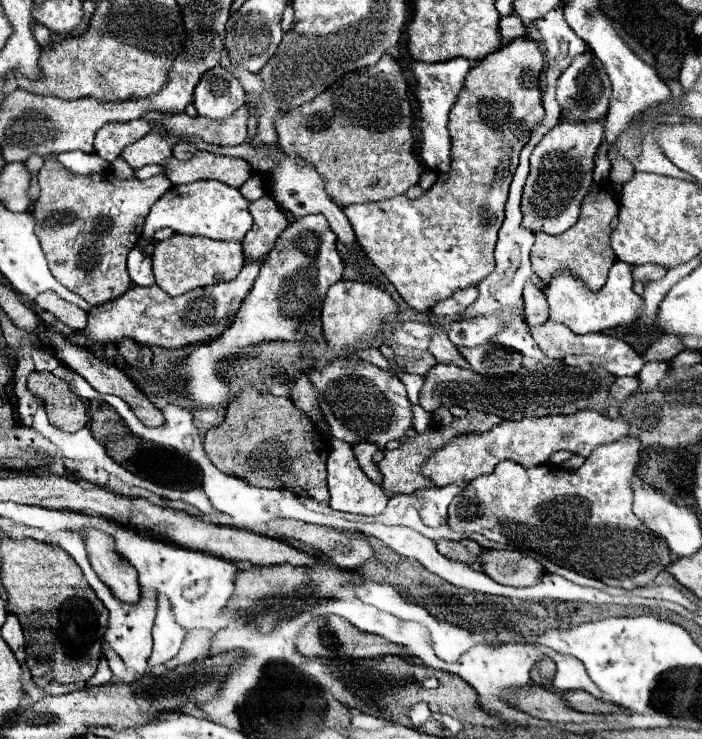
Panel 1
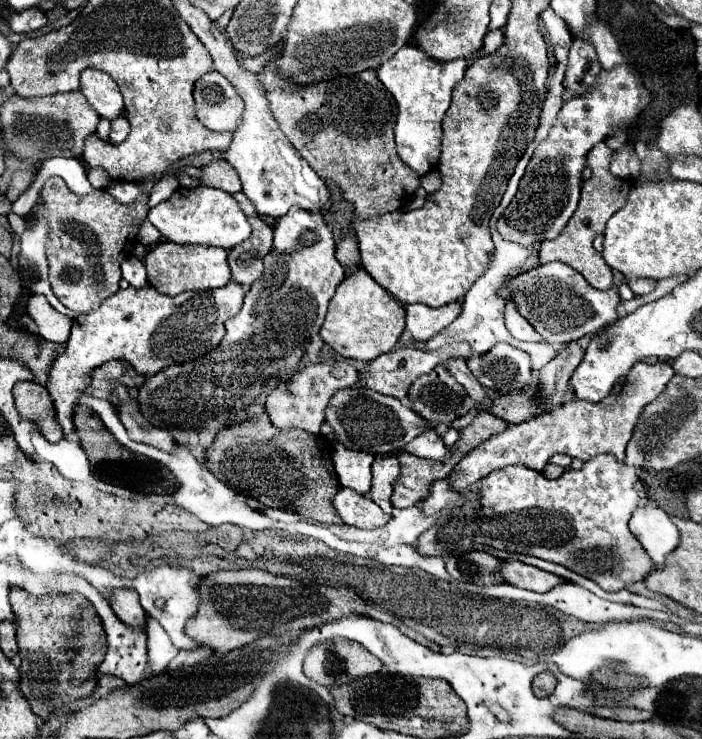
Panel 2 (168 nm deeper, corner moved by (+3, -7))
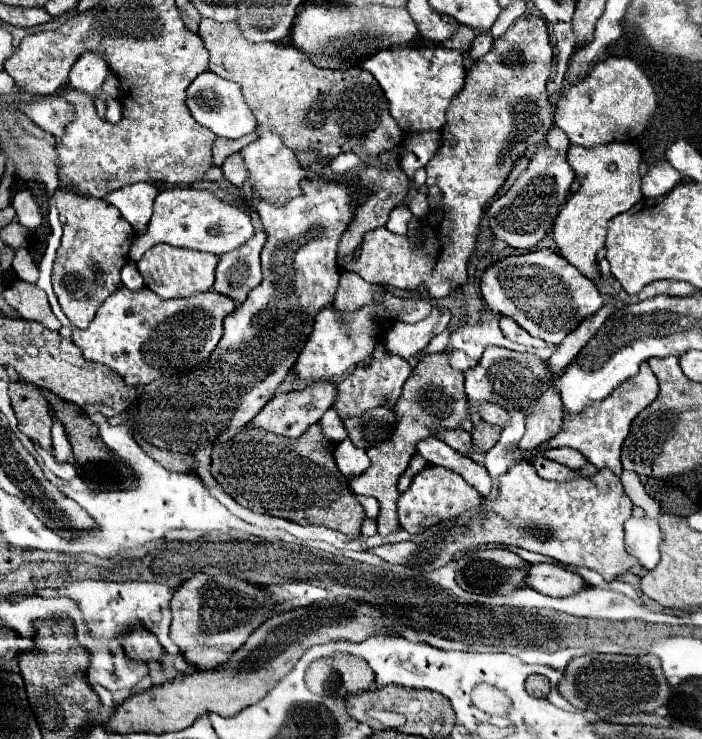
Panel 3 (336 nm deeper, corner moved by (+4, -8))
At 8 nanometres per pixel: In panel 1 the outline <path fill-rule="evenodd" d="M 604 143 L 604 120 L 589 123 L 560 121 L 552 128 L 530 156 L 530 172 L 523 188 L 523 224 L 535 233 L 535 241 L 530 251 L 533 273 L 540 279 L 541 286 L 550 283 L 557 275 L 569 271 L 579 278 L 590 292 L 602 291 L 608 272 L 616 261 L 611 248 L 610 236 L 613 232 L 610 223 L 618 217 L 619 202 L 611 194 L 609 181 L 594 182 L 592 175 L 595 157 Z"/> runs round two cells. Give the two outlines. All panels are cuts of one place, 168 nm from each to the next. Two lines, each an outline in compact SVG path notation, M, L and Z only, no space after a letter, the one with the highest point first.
M604 120L589 123L560 121L552 128L530 156L530 172L523 188L523 224L536 232L563 234L577 223L583 199L594 182L595 157L604 143Z
M608 180L593 182L586 199L583 199L582 211L576 224L559 235L535 233L530 262L533 273L540 279L541 286L550 283L557 273L569 271L572 276L583 281L590 292L602 291L609 269L616 261L616 255L610 243L613 232L610 223L618 217L618 205L618 200L611 194Z

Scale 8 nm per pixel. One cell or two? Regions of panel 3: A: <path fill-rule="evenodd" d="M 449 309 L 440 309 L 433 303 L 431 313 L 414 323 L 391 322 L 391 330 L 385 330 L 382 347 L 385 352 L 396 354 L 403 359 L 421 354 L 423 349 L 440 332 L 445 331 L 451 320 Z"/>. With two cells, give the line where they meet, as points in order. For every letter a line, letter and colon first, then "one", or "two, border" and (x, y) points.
A: one

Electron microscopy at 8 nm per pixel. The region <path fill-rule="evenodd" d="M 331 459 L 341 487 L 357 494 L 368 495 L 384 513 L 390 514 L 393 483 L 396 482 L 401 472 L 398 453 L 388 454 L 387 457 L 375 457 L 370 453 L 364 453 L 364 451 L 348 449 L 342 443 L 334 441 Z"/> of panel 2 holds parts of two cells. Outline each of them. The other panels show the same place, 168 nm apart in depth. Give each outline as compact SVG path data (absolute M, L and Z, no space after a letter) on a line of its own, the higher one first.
M334 441L331 457L341 487L361 495L368 495L372 482L372 462L375 456L364 451L348 449Z
M398 453L388 454L387 457L375 457L371 471L372 482L368 496L384 513L390 514L393 483L396 482L401 472Z

